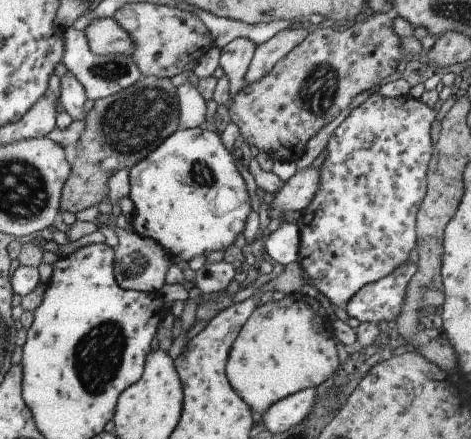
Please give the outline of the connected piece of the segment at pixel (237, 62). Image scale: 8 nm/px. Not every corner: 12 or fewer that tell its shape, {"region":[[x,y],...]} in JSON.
{"region":[[243,37],[220,48],[219,66],[229,97],[243,86],[256,46]]}

